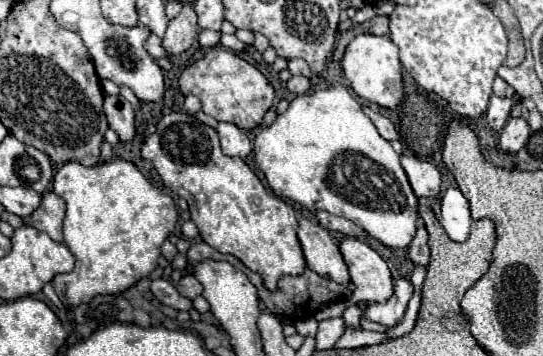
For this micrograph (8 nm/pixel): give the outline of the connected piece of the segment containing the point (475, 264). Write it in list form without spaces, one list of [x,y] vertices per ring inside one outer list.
[[[419,208],[421,218],[425,220],[425,228],[429,232],[430,261],[427,266],[425,284],[431,284],[431,280],[451,280],[451,284],[463,286],[463,290],[469,290],[487,270],[491,264],[491,252],[495,246],[495,224],[489,218],[475,220],[471,226],[471,236],[463,244],[457,244],[449,240],[443,226],[435,218],[431,208]]]

